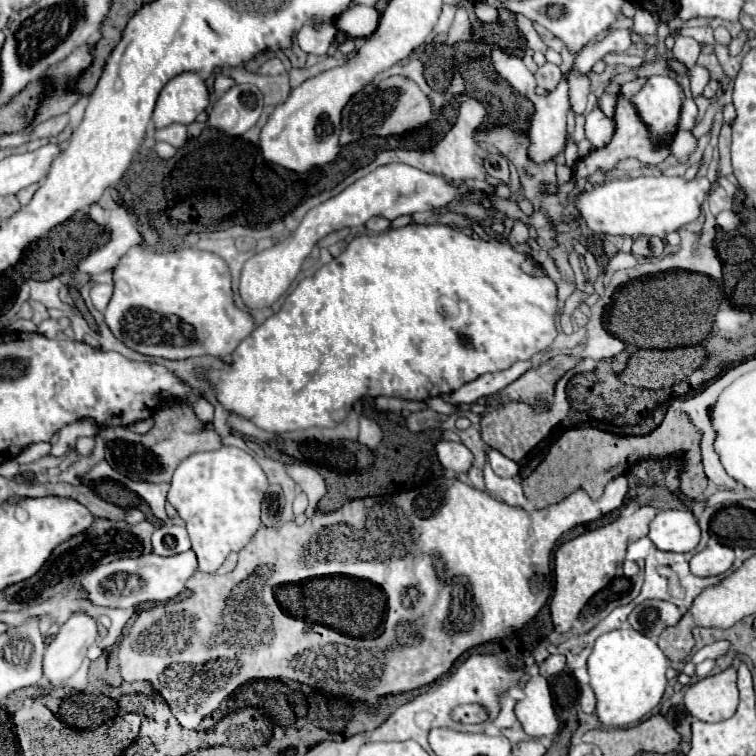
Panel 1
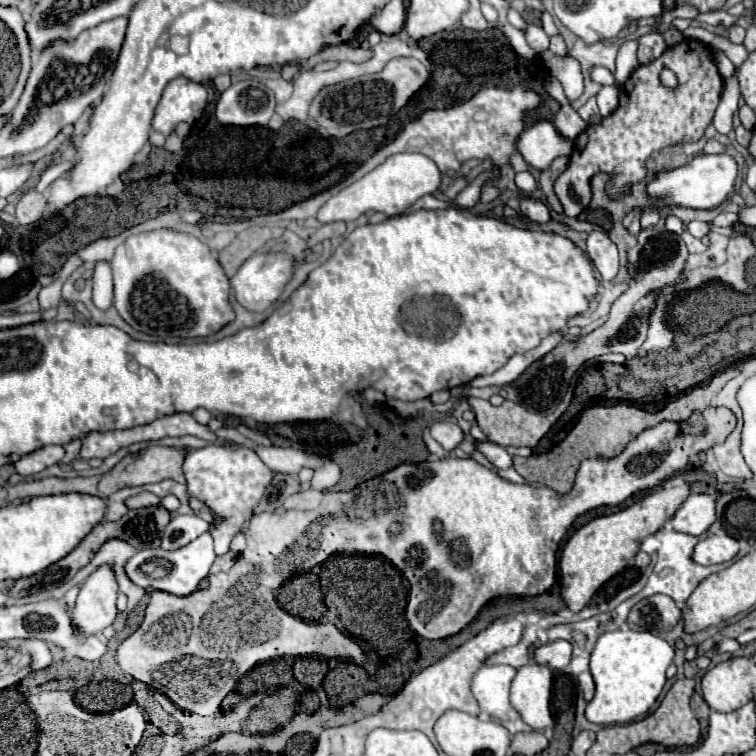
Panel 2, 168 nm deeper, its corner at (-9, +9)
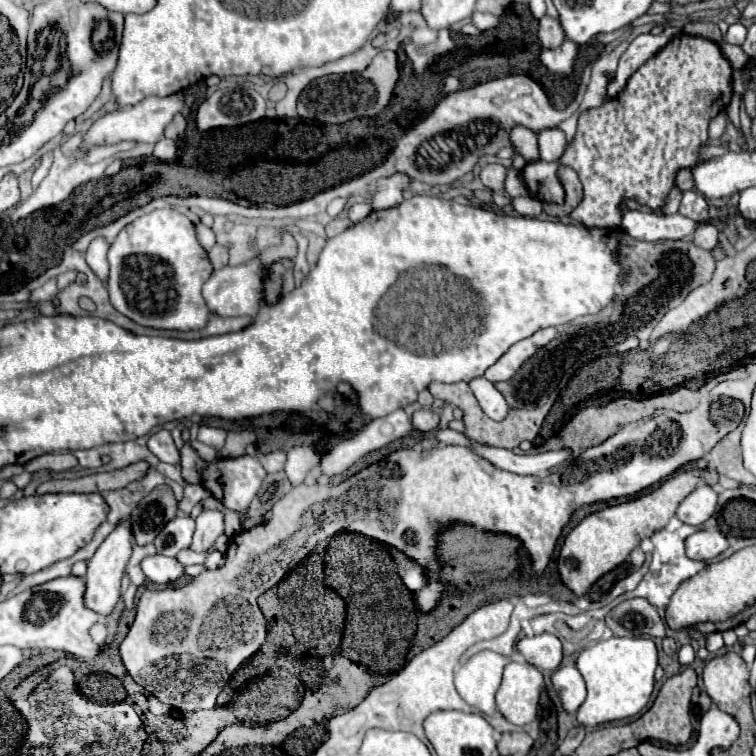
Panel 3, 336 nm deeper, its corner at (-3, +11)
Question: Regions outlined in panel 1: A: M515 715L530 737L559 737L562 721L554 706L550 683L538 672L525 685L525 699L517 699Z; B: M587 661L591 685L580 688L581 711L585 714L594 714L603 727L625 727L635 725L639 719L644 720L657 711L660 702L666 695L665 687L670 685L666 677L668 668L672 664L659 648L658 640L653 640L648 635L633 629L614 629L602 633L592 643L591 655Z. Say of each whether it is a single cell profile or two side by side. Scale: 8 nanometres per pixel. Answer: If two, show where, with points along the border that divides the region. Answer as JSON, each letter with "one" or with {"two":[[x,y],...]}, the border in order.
{"A":"one","B":{"two":[[591,685],[596,698],[594,714]]}}

